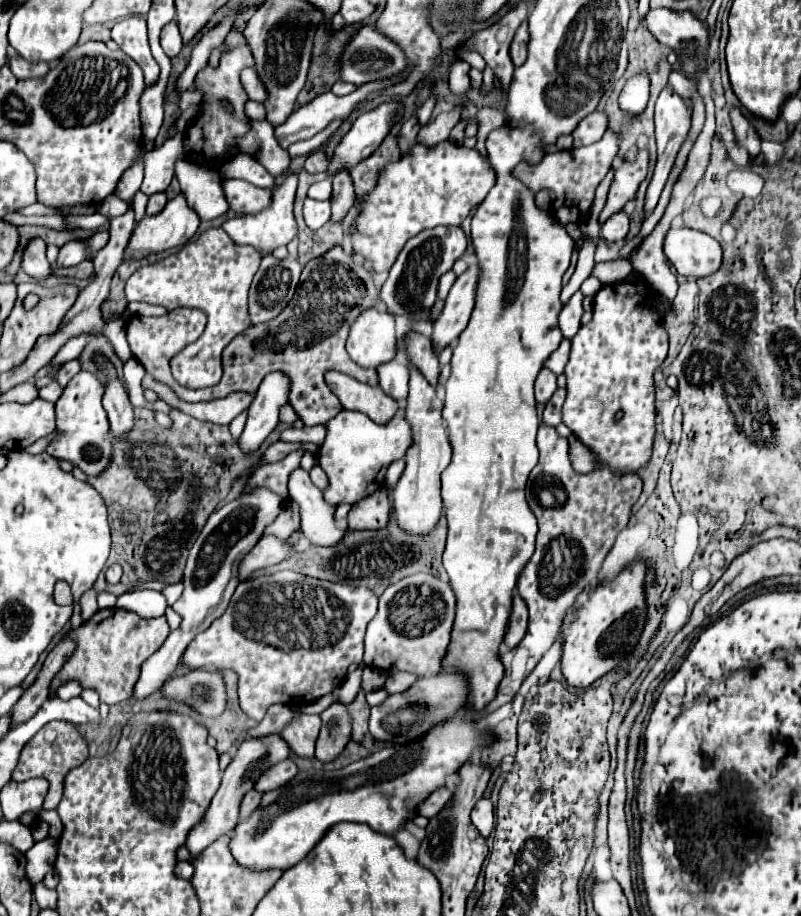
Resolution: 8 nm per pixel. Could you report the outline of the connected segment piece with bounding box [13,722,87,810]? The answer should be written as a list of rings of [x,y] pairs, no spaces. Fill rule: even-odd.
[[[49,722],[35,734],[35,738],[31,738],[25,744],[19,764],[13,772],[13,780],[29,780],[35,776],[45,778],[51,786],[48,788],[43,806],[55,810],[57,802],[63,798],[63,778],[69,774],[71,768],[83,764],[85,760],[87,760],[87,742],[77,734],[75,726],[71,722]]]

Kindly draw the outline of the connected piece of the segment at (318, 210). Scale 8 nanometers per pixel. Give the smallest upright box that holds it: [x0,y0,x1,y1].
[303,197,331,230]

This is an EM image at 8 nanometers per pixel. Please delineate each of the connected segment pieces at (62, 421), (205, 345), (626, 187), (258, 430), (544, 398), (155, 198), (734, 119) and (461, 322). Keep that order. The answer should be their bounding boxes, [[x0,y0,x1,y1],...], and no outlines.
[[47,372,111,476],[125,228,261,388],[599,150,649,222],[239,372,291,452],[535,368,557,404],[147,192,167,214],[731,108,761,158],[433,266,479,348]]

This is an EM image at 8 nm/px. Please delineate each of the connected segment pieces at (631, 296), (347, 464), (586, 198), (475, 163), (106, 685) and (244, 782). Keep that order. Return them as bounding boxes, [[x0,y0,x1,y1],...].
[[563,282,667,476],[317,410,411,506],[513,132,619,222],[353,140,493,272],[51,608,171,704],[175,734,291,880]]

